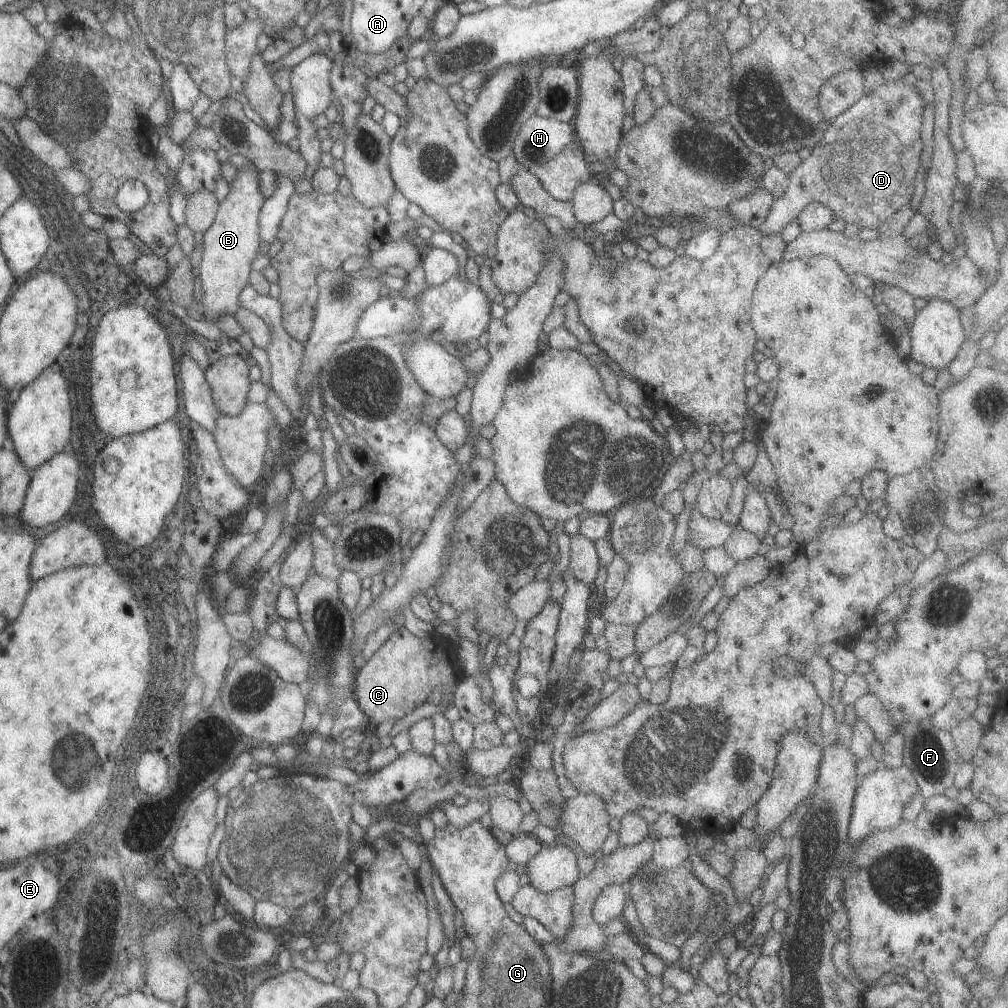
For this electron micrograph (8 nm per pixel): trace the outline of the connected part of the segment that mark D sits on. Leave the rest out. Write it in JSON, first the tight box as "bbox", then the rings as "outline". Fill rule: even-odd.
{"bbox":[759,73,925,235],"outline":[[[888,73],[885,80],[868,93],[861,95],[849,108],[832,120],[823,130],[821,140],[812,148],[811,154],[787,174],[783,194],[774,199],[759,226],[763,235],[777,233],[788,222],[795,219],[810,202],[826,206],[834,218],[841,218],[845,224],[877,228],[895,211],[909,203],[913,193],[913,178],[919,167],[919,154],[922,150],[920,139],[921,113],[925,103],[919,92],[913,90],[912,80]]]}

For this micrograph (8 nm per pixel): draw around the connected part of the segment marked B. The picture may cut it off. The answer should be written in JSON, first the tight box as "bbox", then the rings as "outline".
{"bbox":[197,169,265,323],"outline":[[[237,169],[235,180],[228,186],[225,198],[218,202],[213,222],[202,232],[202,251],[197,276],[204,297],[200,302],[206,322],[215,323],[238,308],[238,294],[248,284],[250,262],[258,254],[258,212],[265,199],[259,192],[257,170]]]}

